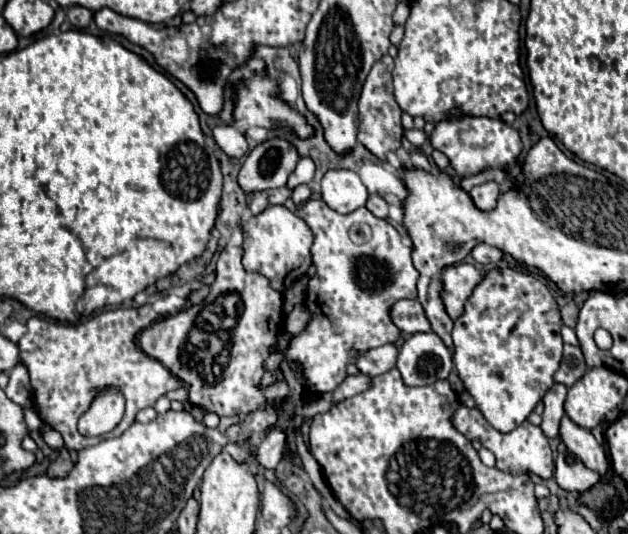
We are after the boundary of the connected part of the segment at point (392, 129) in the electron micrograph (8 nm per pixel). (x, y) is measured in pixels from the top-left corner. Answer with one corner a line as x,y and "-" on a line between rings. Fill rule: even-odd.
383,55
367,75
367,81
361,91
361,99
358,101
358,135
357,141
371,151
377,159
387,161
389,153
395,153
401,147
403,139
403,127
401,127
401,109
393,97
393,83
391,83
391,71
393,71
393,57

